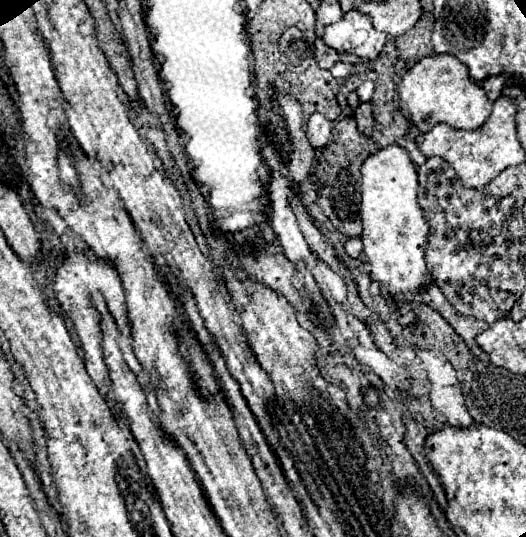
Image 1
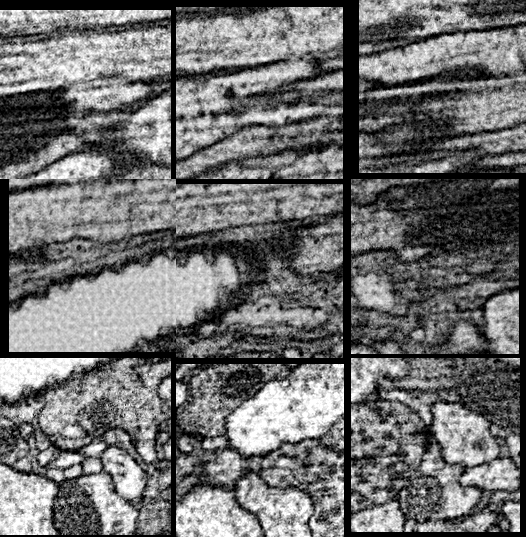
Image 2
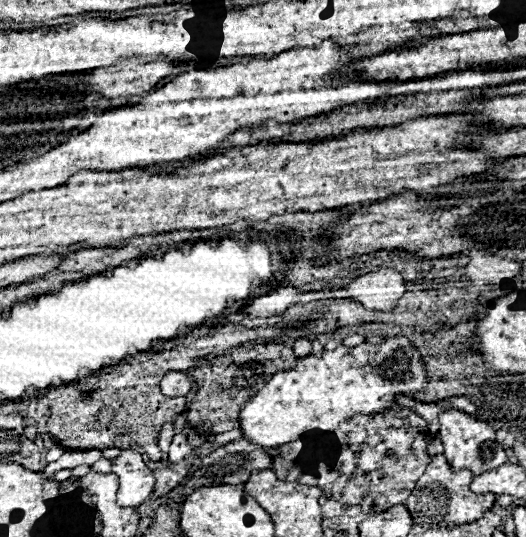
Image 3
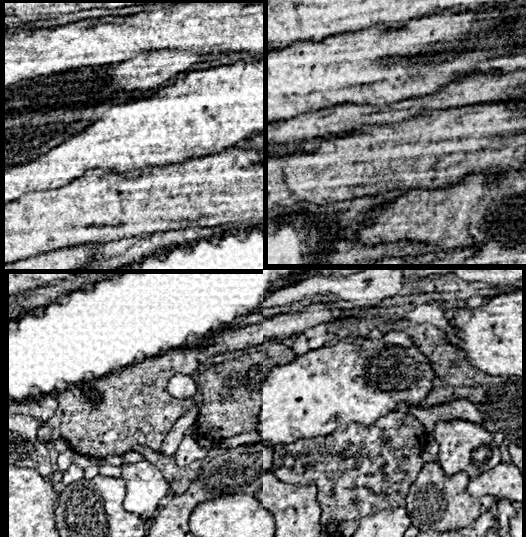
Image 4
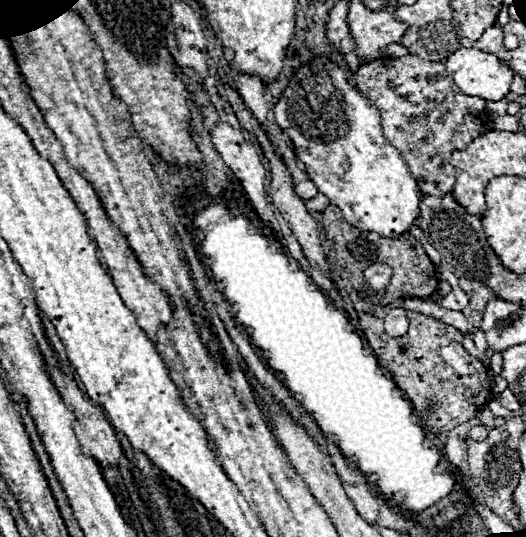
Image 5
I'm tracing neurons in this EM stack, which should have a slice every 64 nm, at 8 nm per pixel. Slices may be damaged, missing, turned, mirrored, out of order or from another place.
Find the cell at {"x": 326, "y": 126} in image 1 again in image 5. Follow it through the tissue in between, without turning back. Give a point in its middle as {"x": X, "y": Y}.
{"x": 396, "y": 324}

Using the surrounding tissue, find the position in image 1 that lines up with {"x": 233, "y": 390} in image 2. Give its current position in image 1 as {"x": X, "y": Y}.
{"x": 346, "y": 184}

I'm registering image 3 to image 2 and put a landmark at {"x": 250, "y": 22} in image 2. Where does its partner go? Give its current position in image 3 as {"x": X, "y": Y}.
{"x": 258, "y": 15}

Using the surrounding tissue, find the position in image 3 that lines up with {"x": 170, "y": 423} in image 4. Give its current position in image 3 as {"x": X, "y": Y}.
{"x": 161, "y": 418}

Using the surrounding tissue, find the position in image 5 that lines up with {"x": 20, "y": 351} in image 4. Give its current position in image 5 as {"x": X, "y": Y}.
{"x": 412, "y": 486}

